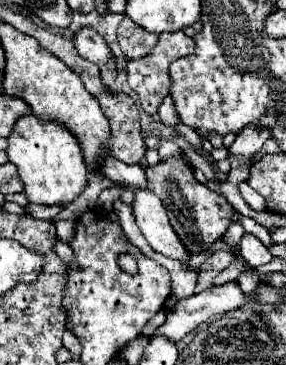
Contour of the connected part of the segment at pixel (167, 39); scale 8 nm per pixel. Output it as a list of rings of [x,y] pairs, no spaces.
[[[183,31],[161,33],[159,35],[159,43],[155,45],[155,49],[145,59],[127,63],[129,87],[137,93],[143,111],[147,111],[149,115],[157,113],[161,101],[169,95],[169,65],[171,65],[171,61],[175,61],[179,57],[185,57],[185,55],[191,55],[193,49],[195,49],[195,41],[191,37],[187,37]]]

